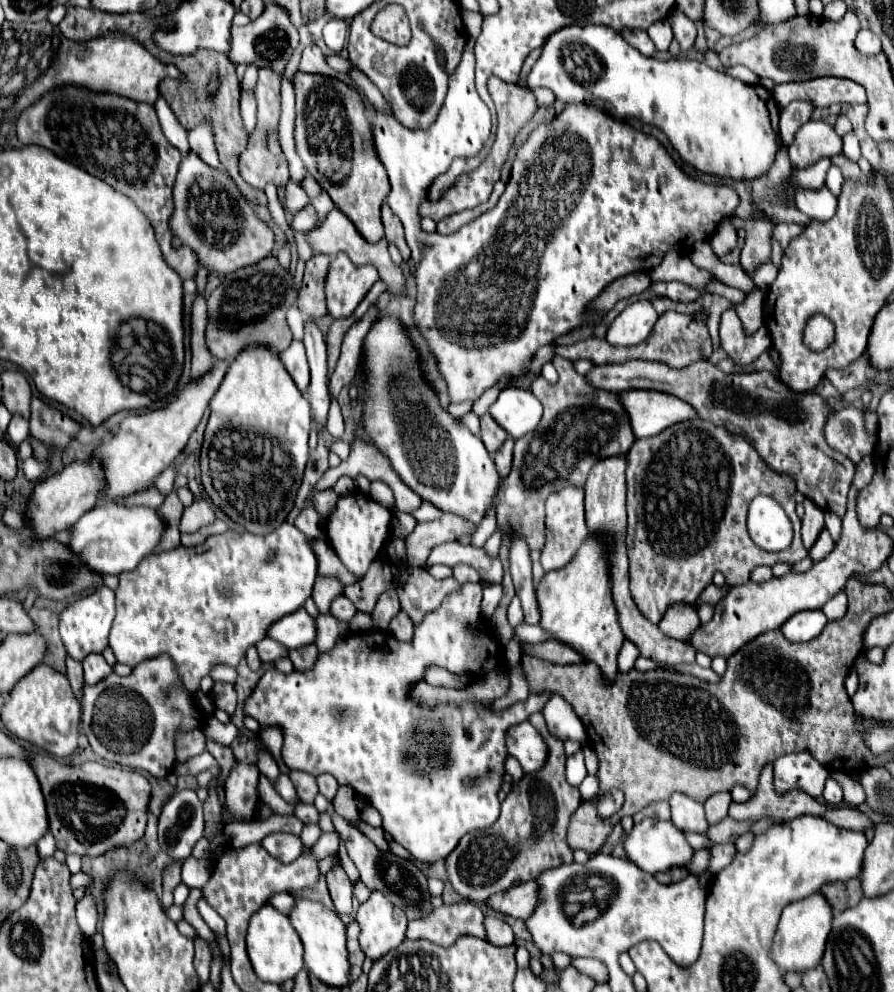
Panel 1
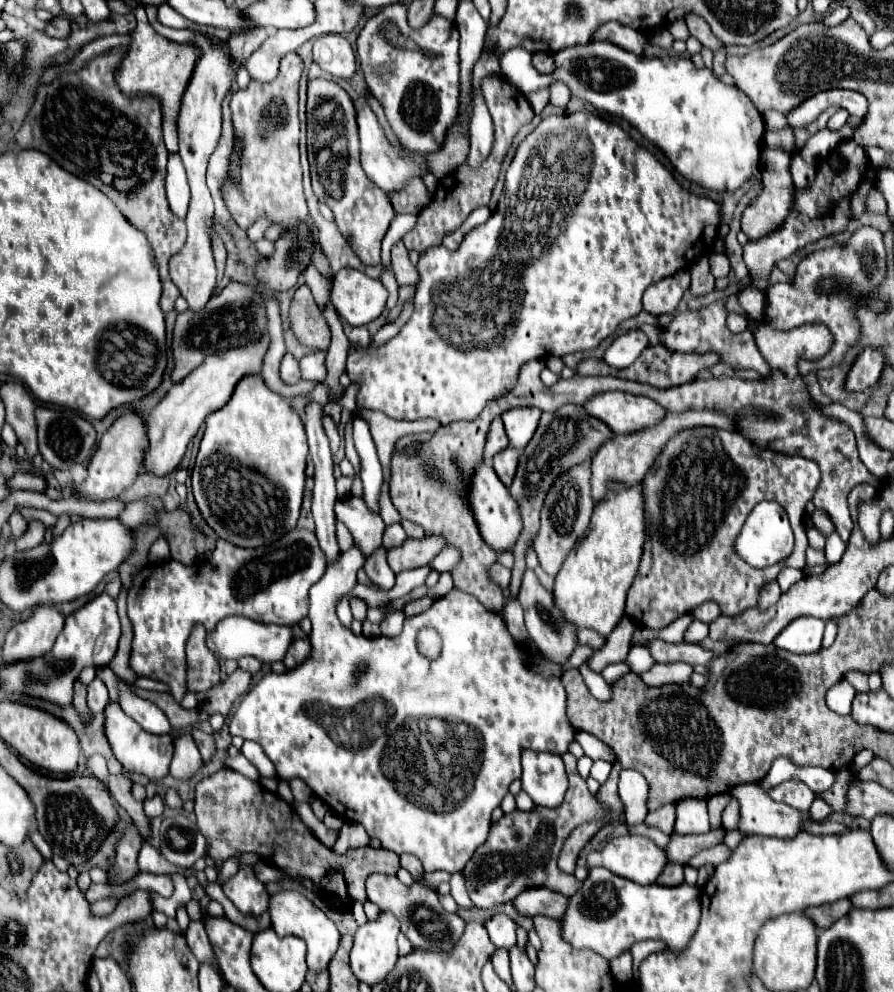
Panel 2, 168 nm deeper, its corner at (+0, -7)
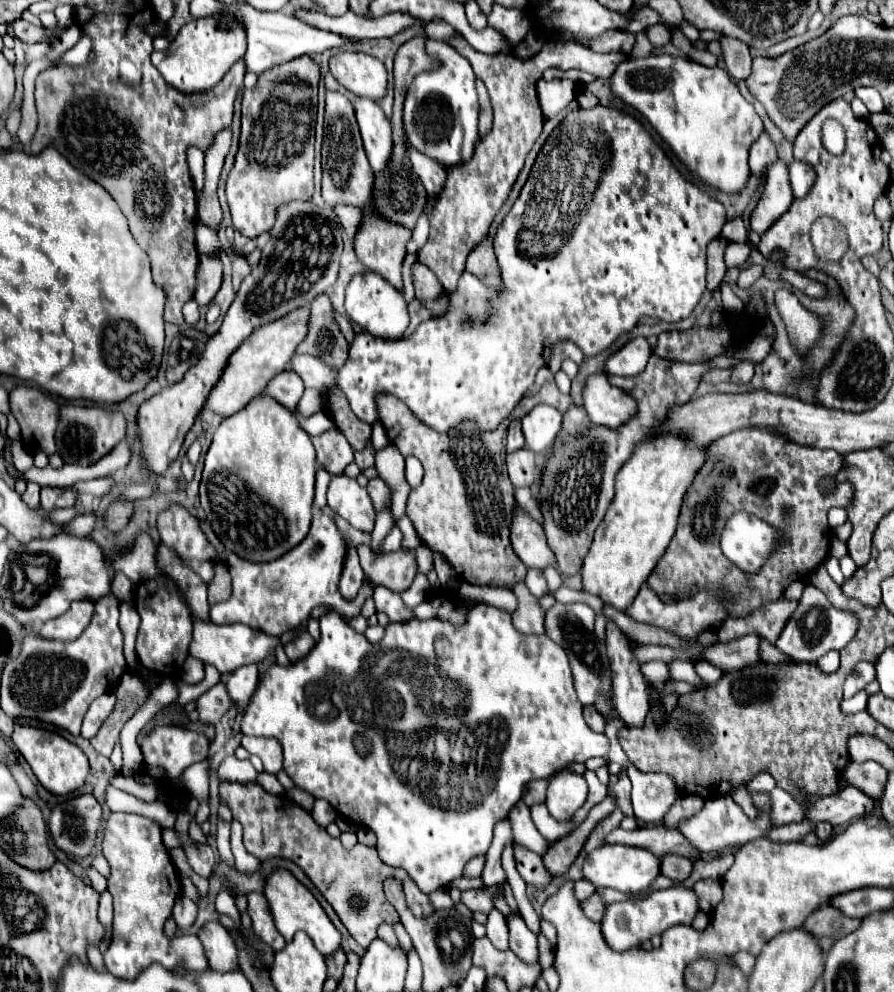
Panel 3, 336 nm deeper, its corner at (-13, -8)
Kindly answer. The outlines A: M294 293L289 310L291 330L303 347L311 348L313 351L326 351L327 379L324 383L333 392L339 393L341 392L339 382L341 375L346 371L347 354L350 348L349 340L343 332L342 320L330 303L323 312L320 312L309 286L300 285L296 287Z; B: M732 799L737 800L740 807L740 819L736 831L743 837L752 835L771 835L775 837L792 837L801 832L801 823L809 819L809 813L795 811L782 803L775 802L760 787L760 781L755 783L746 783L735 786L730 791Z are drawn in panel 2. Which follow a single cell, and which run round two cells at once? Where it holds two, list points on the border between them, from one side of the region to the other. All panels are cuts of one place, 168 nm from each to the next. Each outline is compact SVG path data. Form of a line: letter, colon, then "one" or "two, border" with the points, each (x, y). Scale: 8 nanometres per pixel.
A: two, border (322, 312), (331, 335), (326, 350)
B: one

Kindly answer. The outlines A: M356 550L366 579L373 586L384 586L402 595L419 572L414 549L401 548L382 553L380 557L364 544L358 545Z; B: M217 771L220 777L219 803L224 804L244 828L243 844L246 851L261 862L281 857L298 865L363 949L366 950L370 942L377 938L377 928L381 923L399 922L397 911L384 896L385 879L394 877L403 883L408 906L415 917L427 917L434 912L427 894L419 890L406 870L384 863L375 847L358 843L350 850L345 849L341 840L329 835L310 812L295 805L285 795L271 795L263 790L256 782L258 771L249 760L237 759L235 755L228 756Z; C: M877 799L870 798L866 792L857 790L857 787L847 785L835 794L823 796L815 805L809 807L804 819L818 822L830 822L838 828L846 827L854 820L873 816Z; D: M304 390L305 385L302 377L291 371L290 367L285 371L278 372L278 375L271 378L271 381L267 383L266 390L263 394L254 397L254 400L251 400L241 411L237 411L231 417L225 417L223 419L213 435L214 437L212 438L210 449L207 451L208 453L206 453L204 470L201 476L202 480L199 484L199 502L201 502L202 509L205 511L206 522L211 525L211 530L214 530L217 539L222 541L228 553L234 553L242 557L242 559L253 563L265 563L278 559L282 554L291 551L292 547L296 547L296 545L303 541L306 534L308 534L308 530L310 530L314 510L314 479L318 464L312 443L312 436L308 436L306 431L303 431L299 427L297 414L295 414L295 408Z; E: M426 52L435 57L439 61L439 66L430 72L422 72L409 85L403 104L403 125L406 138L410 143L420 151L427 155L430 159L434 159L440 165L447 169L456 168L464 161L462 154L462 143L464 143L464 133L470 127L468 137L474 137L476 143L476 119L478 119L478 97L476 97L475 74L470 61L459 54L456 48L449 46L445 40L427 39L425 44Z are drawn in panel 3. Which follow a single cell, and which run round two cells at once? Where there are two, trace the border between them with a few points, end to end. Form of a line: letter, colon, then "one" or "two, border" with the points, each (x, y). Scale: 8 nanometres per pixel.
A: one
B: two, border (220, 782), (222, 780), (255, 782)
C: one
D: two, border (264, 393), (269, 394), (288, 409), (294, 410)
E: one

